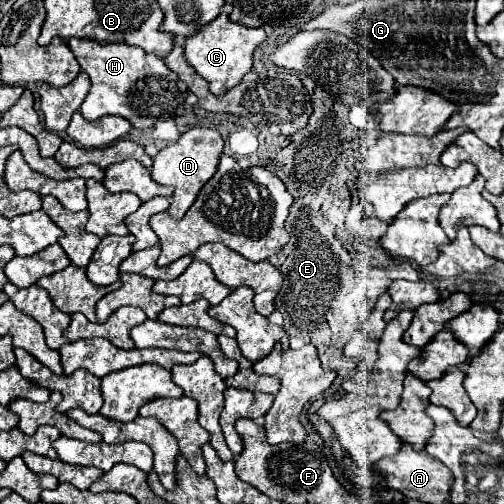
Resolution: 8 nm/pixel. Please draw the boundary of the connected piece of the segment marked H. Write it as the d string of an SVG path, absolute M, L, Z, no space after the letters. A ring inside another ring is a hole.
M70 38L68 46L80 68L90 76L92 88L80 108L86 120L98 120L108 114L122 116L138 130L152 128L156 120L176 118L184 112L186 84L156 54L144 54L140 48L126 44L98 44L94 40Z

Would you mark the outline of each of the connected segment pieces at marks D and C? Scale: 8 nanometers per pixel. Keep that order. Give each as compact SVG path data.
M190 128L180 136L180 140L172 146L166 146L154 156L154 166L152 166L152 180L164 186L174 186L174 196L172 204L168 208L168 214L172 218L182 218L186 210L192 206L196 200L200 188L204 186L206 180L210 180L218 168L220 156L224 150L224 140L218 134L218 130L212 128Z
M220 14L216 20L208 22L196 34L184 38L184 58L186 62L208 82L210 92L224 94L232 86L236 86L244 74L252 68L254 50L266 40L264 28L248 28L244 24L232 22L226 14Z

